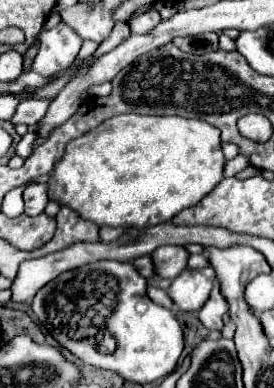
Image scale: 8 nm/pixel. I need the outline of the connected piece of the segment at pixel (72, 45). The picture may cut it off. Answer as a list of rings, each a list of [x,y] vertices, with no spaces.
[[[63,22],[51,30],[43,30],[39,34],[39,50],[31,64],[31,70],[47,78],[69,70],[77,62],[81,42],[83,40]]]

